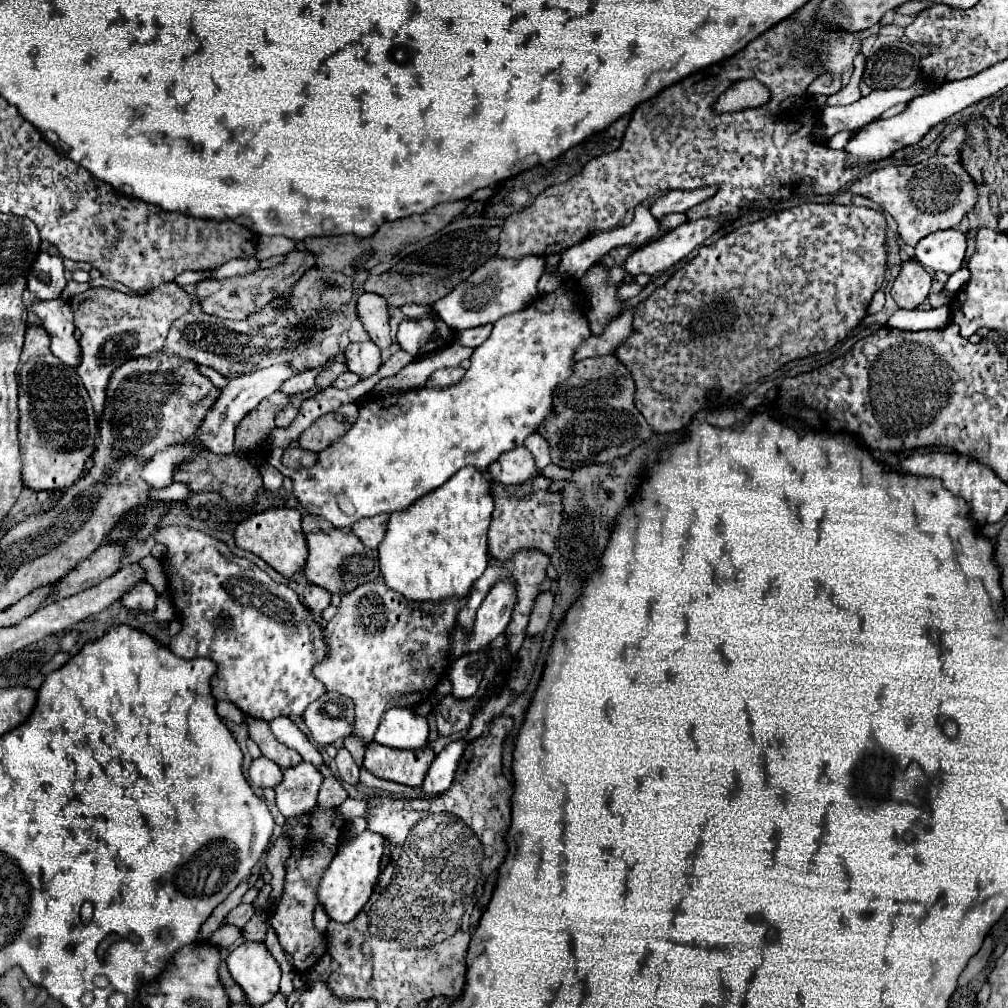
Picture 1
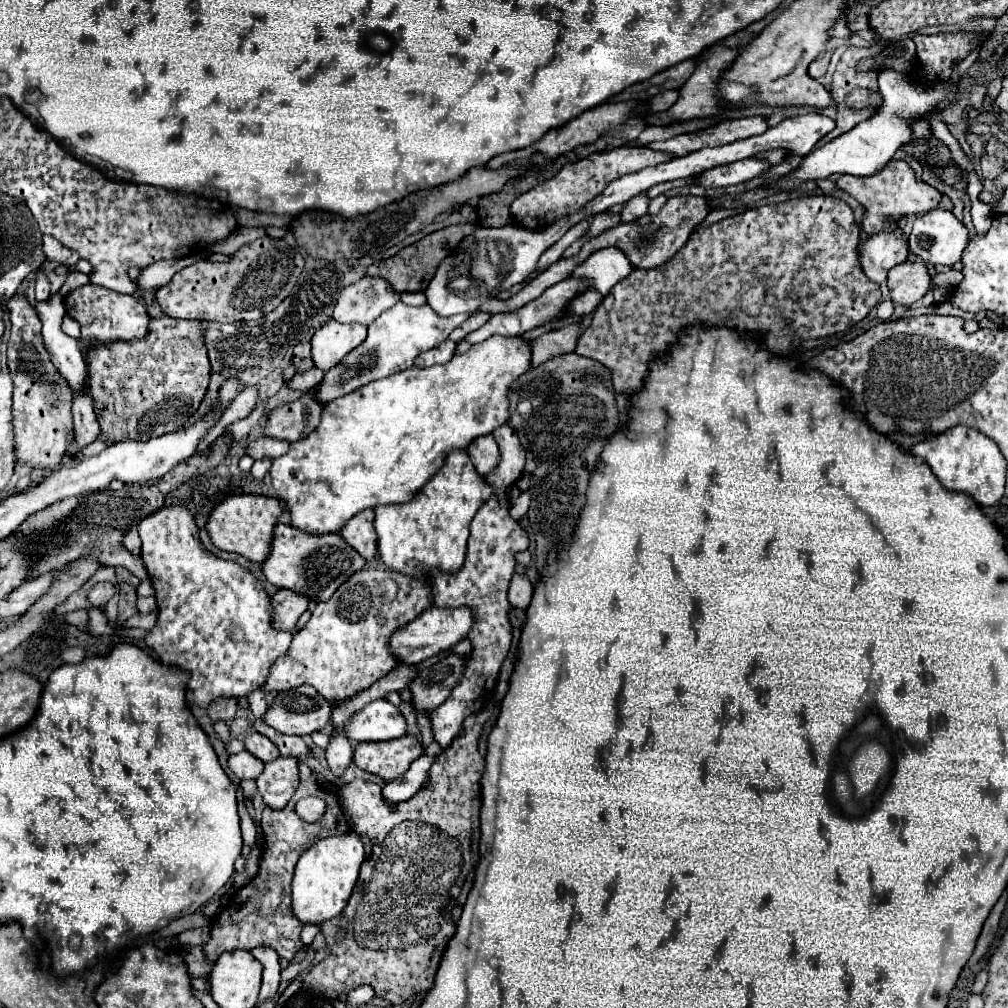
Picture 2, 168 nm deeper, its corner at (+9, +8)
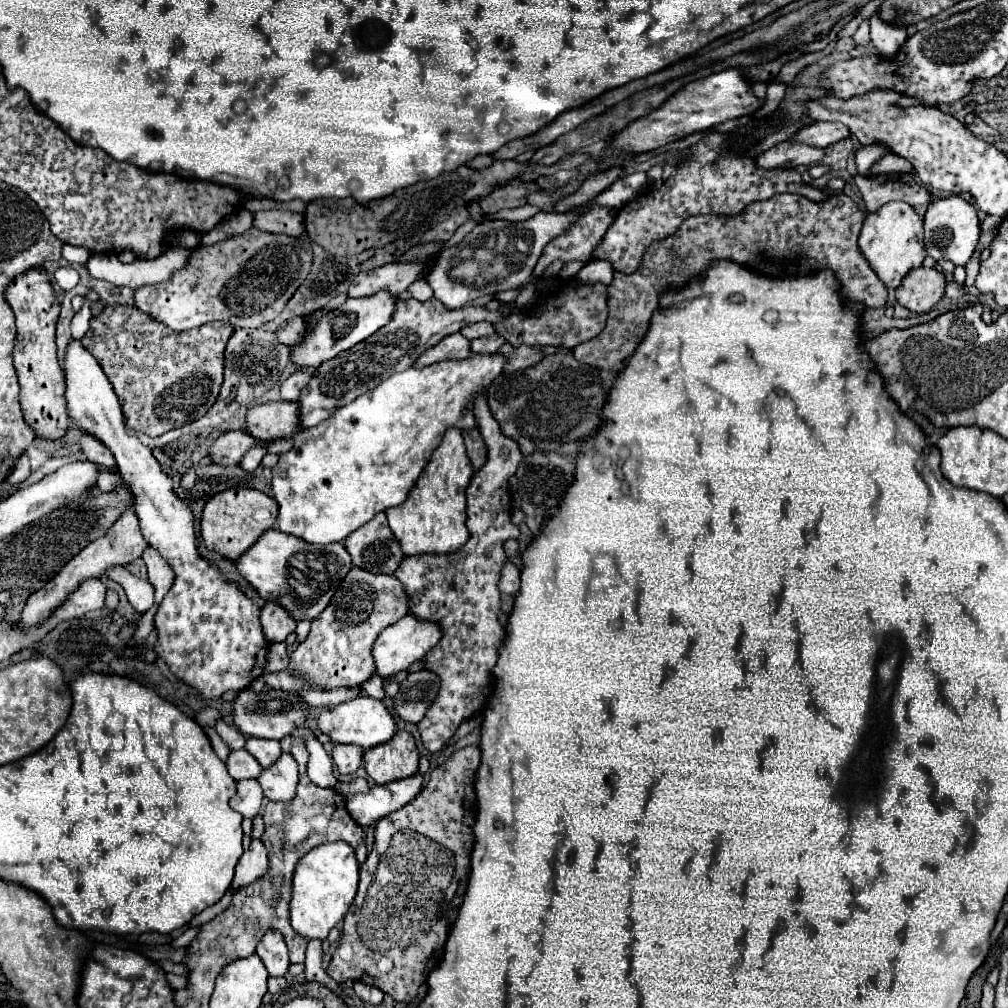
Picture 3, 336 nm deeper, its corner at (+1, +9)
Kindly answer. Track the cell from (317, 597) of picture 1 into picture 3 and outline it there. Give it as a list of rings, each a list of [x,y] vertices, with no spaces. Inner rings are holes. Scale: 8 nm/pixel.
[[[266,602],[262,606],[260,624],[268,642],[284,642],[286,636],[292,634],[296,628],[296,622],[288,616],[288,612],[274,602]]]

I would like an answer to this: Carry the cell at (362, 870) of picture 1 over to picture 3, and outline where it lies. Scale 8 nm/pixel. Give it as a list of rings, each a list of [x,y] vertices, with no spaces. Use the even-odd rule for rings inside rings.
[[[326,842],[312,848],[296,864],[290,900],[290,924],[308,940],[324,940],[328,932],[342,922],[358,890],[358,862],[354,850],[344,842]]]

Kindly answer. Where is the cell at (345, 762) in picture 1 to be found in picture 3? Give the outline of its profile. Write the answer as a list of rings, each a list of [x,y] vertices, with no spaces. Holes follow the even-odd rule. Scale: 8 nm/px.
[[[336,744],[332,752],[332,760],[338,766],[340,774],[354,774],[362,764],[364,748],[350,746],[350,744]]]

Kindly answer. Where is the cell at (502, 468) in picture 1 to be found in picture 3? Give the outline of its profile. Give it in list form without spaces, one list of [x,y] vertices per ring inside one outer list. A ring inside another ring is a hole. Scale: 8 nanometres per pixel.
[[[476,428],[464,430],[462,438],[464,438],[464,444],[466,444],[466,454],[472,462],[472,468],[480,470],[480,466],[486,462],[486,450],[484,450],[484,442],[482,442],[480,432]]]

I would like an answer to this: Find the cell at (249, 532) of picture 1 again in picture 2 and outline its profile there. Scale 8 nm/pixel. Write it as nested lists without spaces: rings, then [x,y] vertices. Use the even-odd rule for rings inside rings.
[[[232,495],[224,499],[208,517],[206,529],[212,543],[222,551],[232,551],[248,557],[250,561],[266,561],[270,541],[274,539],[274,527],[282,515],[282,505],[276,497],[264,495]]]

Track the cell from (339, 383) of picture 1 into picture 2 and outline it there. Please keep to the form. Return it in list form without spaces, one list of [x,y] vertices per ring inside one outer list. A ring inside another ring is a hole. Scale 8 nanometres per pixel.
[[[314,367],[314,369],[310,369],[310,371],[302,373],[302,375],[296,373],[292,377],[292,381],[290,381],[288,387],[292,387],[292,389],[312,389],[318,383],[322,383],[322,377],[324,377],[324,371],[318,369],[318,367]]]

